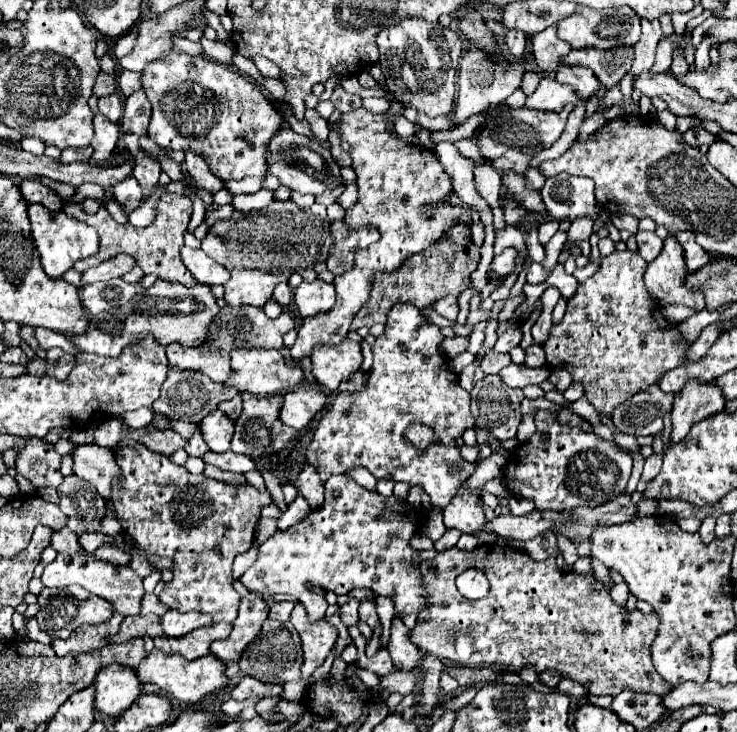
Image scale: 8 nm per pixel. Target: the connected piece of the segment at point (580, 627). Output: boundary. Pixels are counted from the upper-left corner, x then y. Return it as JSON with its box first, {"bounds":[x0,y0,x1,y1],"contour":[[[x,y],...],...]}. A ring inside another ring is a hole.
{"bounds":[409,543,671,697],"contour":[[[499,543],[479,545],[473,551],[459,551],[457,547],[447,549],[435,559],[423,561],[421,573],[429,607],[419,613],[417,625],[413,631],[409,631],[409,637],[421,651],[435,655],[441,661],[459,663],[463,667],[495,667],[509,671],[519,671],[523,665],[531,663],[539,673],[553,669],[563,677],[579,681],[593,695],[615,697],[629,689],[663,697],[671,691],[671,685],[655,671],[649,653],[659,625],[657,615],[645,615],[641,611],[627,613],[621,605],[613,603],[609,597],[609,587],[597,581],[593,575],[583,577],[573,571],[565,573],[557,567],[553,557],[535,561],[527,553],[515,551],[513,547],[501,547]],[[469,567],[477,567],[487,575],[491,583],[487,597],[469,601],[457,591],[455,577]]]}

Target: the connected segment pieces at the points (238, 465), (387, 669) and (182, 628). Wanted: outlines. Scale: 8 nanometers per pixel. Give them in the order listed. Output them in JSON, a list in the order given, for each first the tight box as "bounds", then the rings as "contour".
[{"bounds":[203,451,257,475],"contour":[[[207,451],[207,455],[203,455],[203,461],[209,463],[209,465],[215,465],[215,467],[219,467],[219,469],[233,471],[233,473],[243,473],[243,475],[257,469],[251,457],[239,455],[239,453],[233,453],[233,451],[227,451],[227,453]]]},{"bounds":[358,649,395,677],"contour":[[[387,649],[377,651],[373,657],[366,657],[363,654],[363,658],[358,661],[358,665],[361,669],[367,669],[367,671],[371,671],[371,673],[379,675],[379,677],[383,677],[383,675],[391,673],[391,669],[395,671],[395,665],[393,665],[393,661],[391,661],[391,657],[389,657],[389,651],[387,651]]]},{"bounds":[161,609,213,637],"contour":[[[173,609],[167,611],[161,617],[163,633],[167,637],[183,637],[189,631],[193,631],[197,627],[203,627],[203,625],[209,625],[209,623],[213,623],[209,615],[203,615],[203,613],[179,613],[179,611],[173,611]]]}]

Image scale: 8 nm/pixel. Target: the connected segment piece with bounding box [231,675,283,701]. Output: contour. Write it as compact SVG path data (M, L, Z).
M241 677L239 683L233 687L231 691L231 697L241 701L241 699L247 699L251 695L257 695L257 697L267 697L267 695L281 695L283 691L283 685L277 685L277 683L263 683L255 677Z

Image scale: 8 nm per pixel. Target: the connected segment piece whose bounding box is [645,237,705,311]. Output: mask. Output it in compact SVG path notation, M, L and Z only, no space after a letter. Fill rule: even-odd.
M667 237L663 251L655 261L649 263L645 271L645 287L649 295L661 305L687 305L693 311L703 311L703 295L691 293L683 287L683 279L687 275L687 267L683 261L683 249L673 239Z

